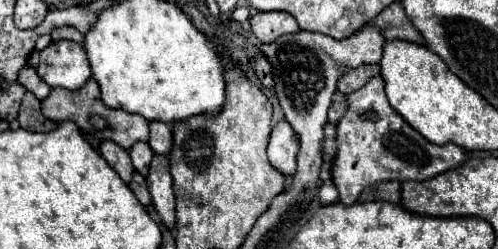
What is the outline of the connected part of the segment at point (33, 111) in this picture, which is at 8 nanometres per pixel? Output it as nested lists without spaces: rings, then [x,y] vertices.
[[[26,92],[24,98],[22,98],[18,122],[20,122],[20,126],[24,130],[30,130],[30,132],[50,132],[50,130],[54,130],[58,126],[56,122],[42,116],[40,100],[30,92]]]

